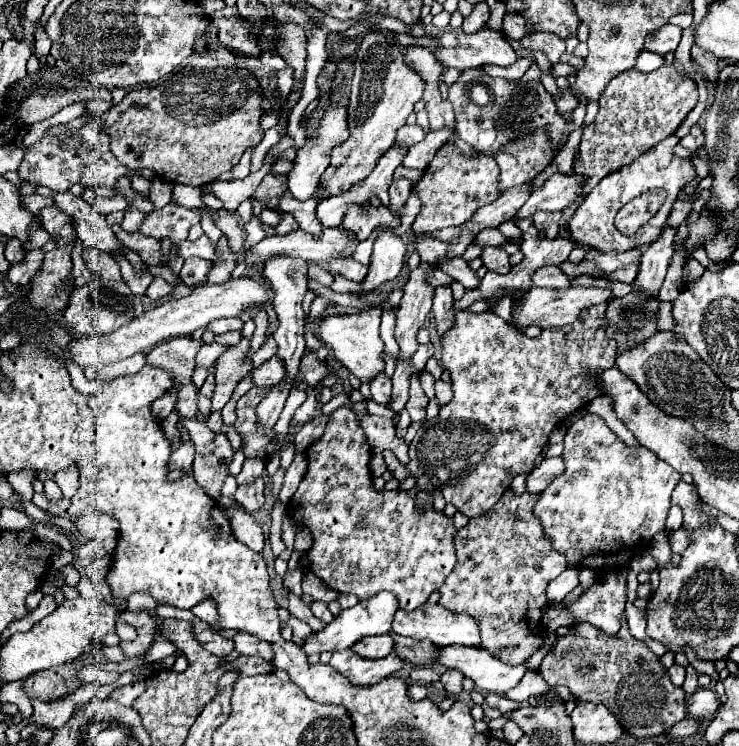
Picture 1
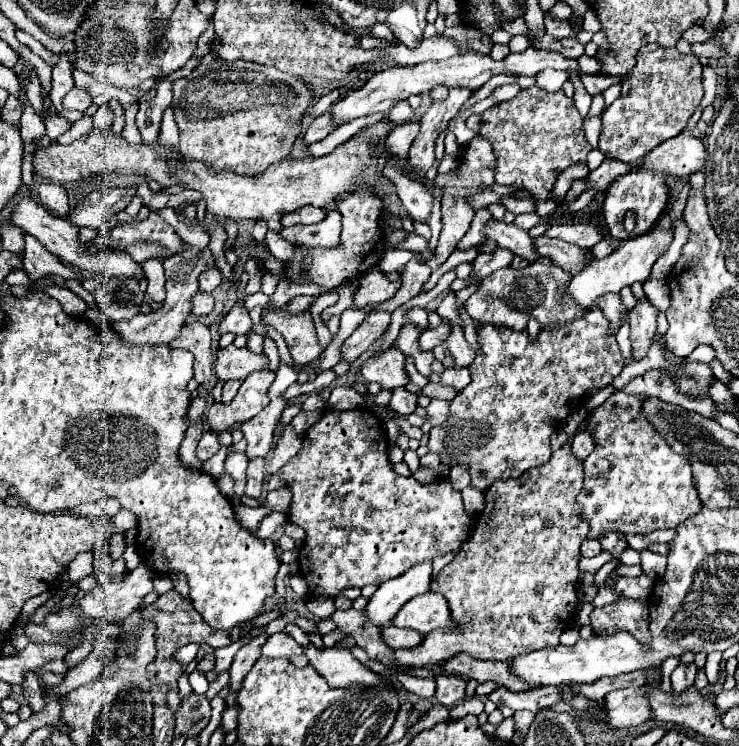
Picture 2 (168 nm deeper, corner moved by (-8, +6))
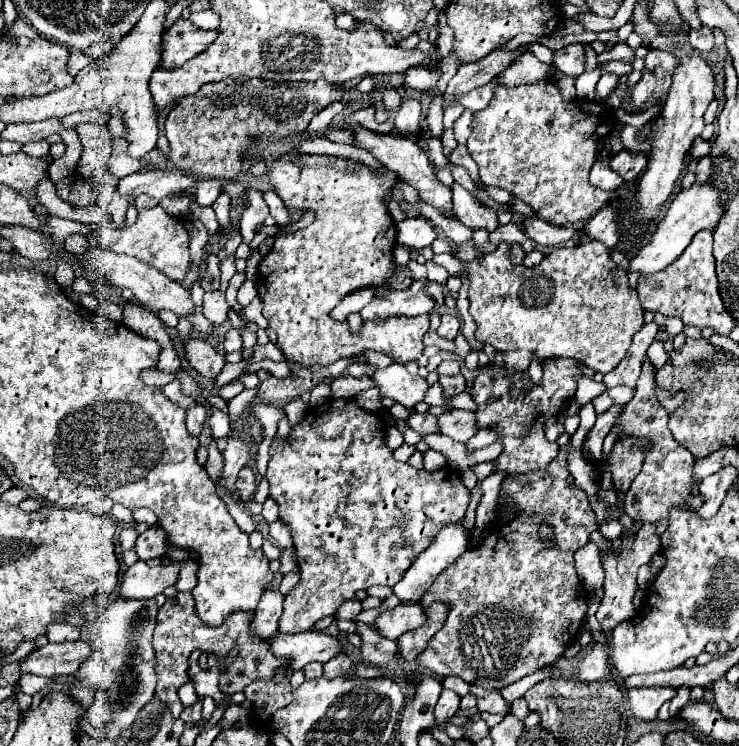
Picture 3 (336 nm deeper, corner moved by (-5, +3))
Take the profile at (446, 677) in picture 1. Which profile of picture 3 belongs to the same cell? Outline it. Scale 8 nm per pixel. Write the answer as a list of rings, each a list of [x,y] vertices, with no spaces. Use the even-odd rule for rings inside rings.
[[[444,689],[436,707],[434,707],[434,717],[436,717],[436,727],[438,729],[444,729],[450,721],[450,717],[454,717],[458,713],[458,707],[460,707],[460,697],[450,691],[450,689]]]

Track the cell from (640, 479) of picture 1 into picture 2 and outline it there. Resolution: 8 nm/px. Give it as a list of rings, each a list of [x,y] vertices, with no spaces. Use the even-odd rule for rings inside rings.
[[[625,392],[611,394],[599,408],[589,416],[585,432],[591,434],[595,450],[583,462],[585,468],[585,486],[579,492],[579,506],[583,508],[581,518],[589,524],[589,538],[599,538],[605,532],[621,534],[649,534],[659,528],[677,528],[685,518],[699,510],[699,496],[693,486],[689,460],[681,454],[675,454],[665,438],[661,438],[641,416],[641,400]]]

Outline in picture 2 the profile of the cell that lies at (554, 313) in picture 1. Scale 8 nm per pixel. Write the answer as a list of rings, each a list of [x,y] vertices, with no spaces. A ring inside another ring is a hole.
[[[657,226],[643,236],[625,240],[625,244],[621,248],[617,248],[613,254],[609,254],[603,260],[593,260],[581,274],[573,276],[571,282],[567,284],[567,294],[571,298],[575,298],[575,302],[579,302],[579,306],[591,308],[595,304],[595,300],[601,298],[603,294],[617,294],[623,286],[631,286],[633,282],[645,282],[651,274],[653,262],[669,246],[671,238],[673,238],[671,228],[659,228]]]

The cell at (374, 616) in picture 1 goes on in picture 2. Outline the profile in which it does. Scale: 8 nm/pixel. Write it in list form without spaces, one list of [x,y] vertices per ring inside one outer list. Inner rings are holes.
[[[421,562],[415,564],[415,568],[407,570],[405,574],[383,582],[377,592],[369,598],[365,606],[367,620],[377,626],[391,624],[391,618],[401,610],[405,602],[411,598],[423,594],[429,590],[431,584],[431,562]]]

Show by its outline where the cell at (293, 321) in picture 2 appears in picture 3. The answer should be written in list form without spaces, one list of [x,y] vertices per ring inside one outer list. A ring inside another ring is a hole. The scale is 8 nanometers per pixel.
[[[288,153],[278,157],[268,171],[270,183],[274,191],[284,201],[286,209],[290,211],[292,221],[300,221],[306,211],[312,211],[316,219],[312,225],[298,229],[298,231],[278,231],[276,241],[270,253],[260,261],[256,271],[256,287],[258,295],[264,303],[264,317],[268,319],[270,327],[278,333],[280,349],[286,359],[296,359],[300,365],[330,365],[340,357],[360,355],[368,349],[384,351],[398,359],[398,363],[408,363],[422,355],[424,343],[422,337],[428,331],[428,317],[388,317],[384,321],[362,321],[362,329],[354,333],[348,321],[336,321],[330,317],[330,311],[350,293],[362,287],[388,287],[390,291],[398,289],[404,291],[412,285],[412,275],[408,267],[400,267],[394,263],[392,249],[396,245],[396,225],[388,213],[386,197],[388,191],[398,181],[396,173],[386,167],[372,169],[364,163],[358,163],[348,157],[334,157],[334,155],[302,155],[302,153]]]

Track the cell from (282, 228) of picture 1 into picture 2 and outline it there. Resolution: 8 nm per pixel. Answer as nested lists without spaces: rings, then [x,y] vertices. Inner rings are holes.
[[[331,210],[323,222],[317,224],[297,224],[291,228],[283,228],[281,238],[293,242],[295,246],[307,246],[307,248],[337,248],[341,242],[341,214],[337,210]]]

